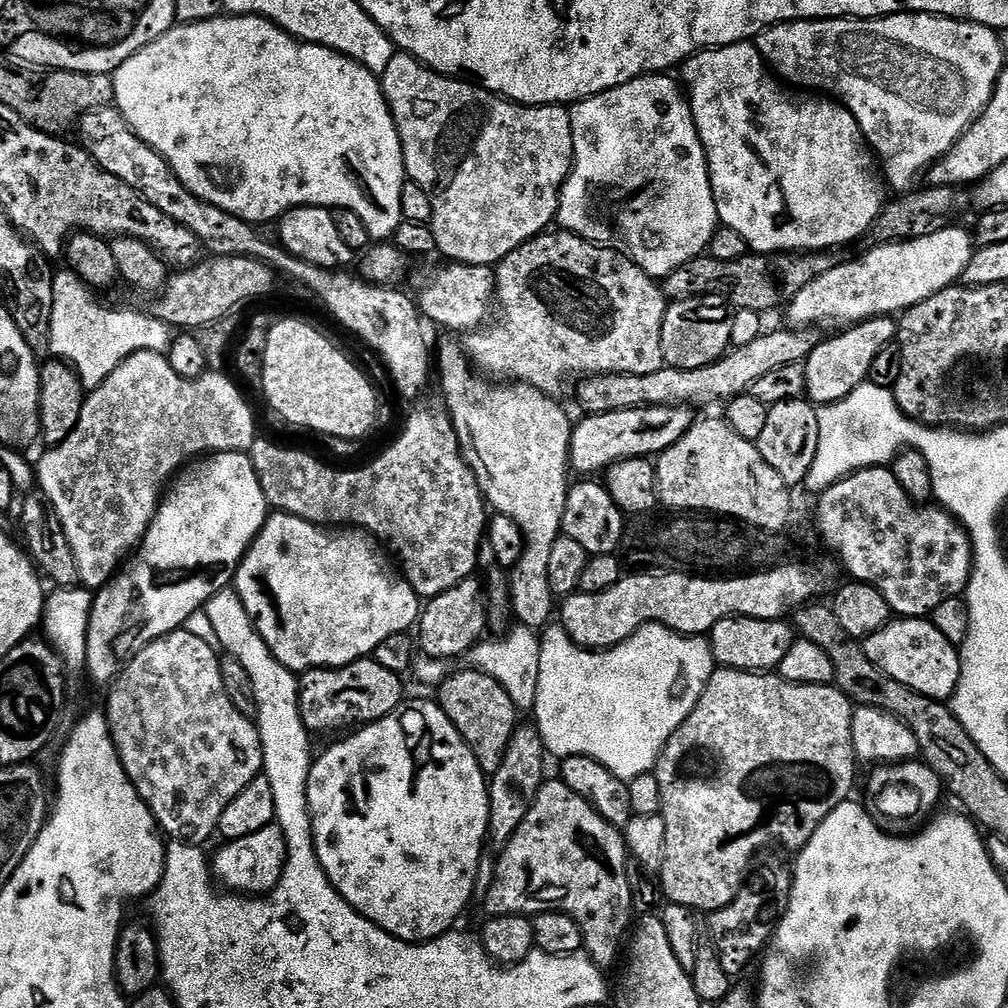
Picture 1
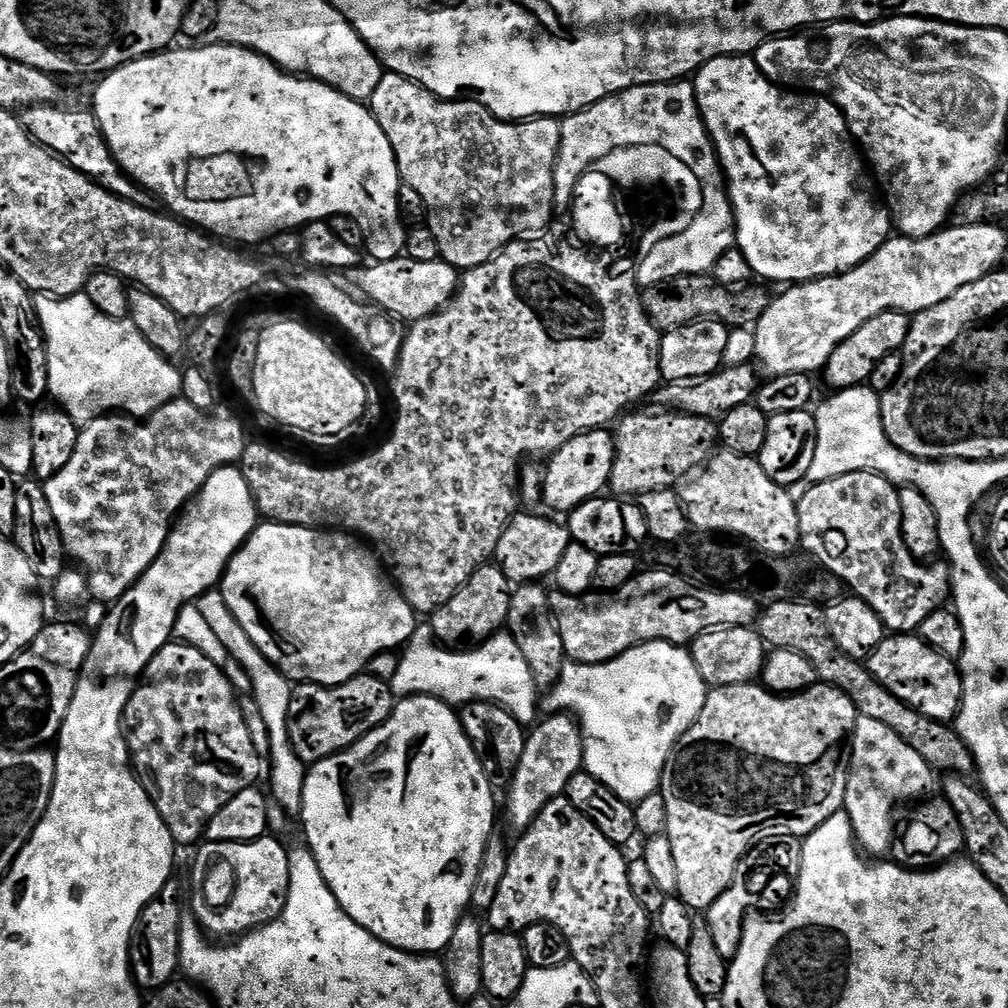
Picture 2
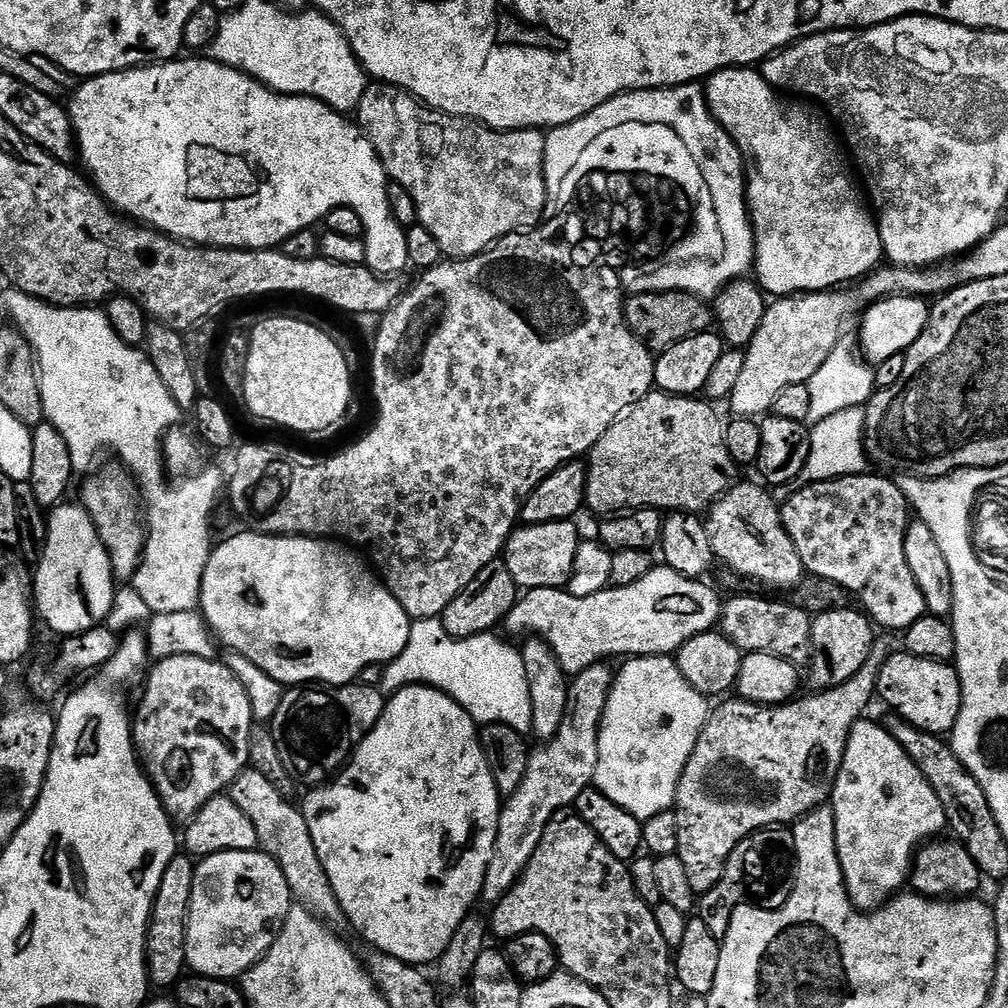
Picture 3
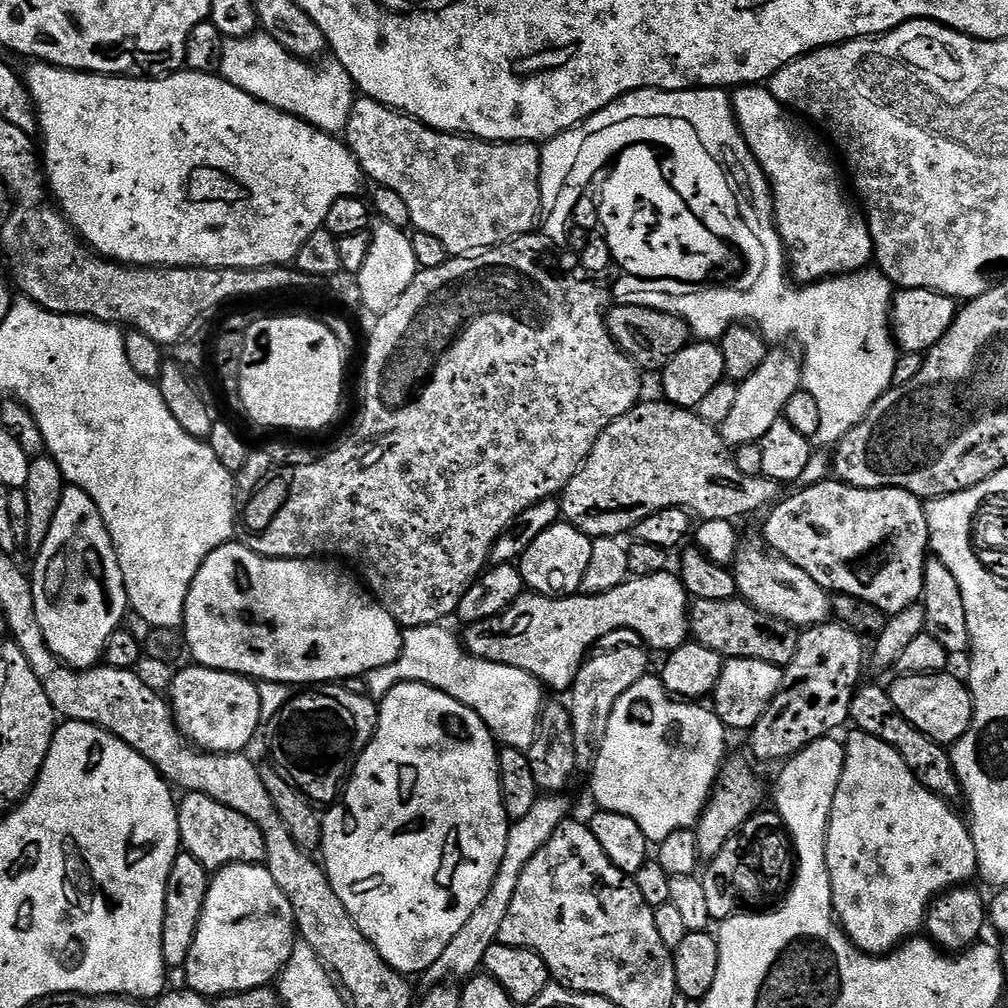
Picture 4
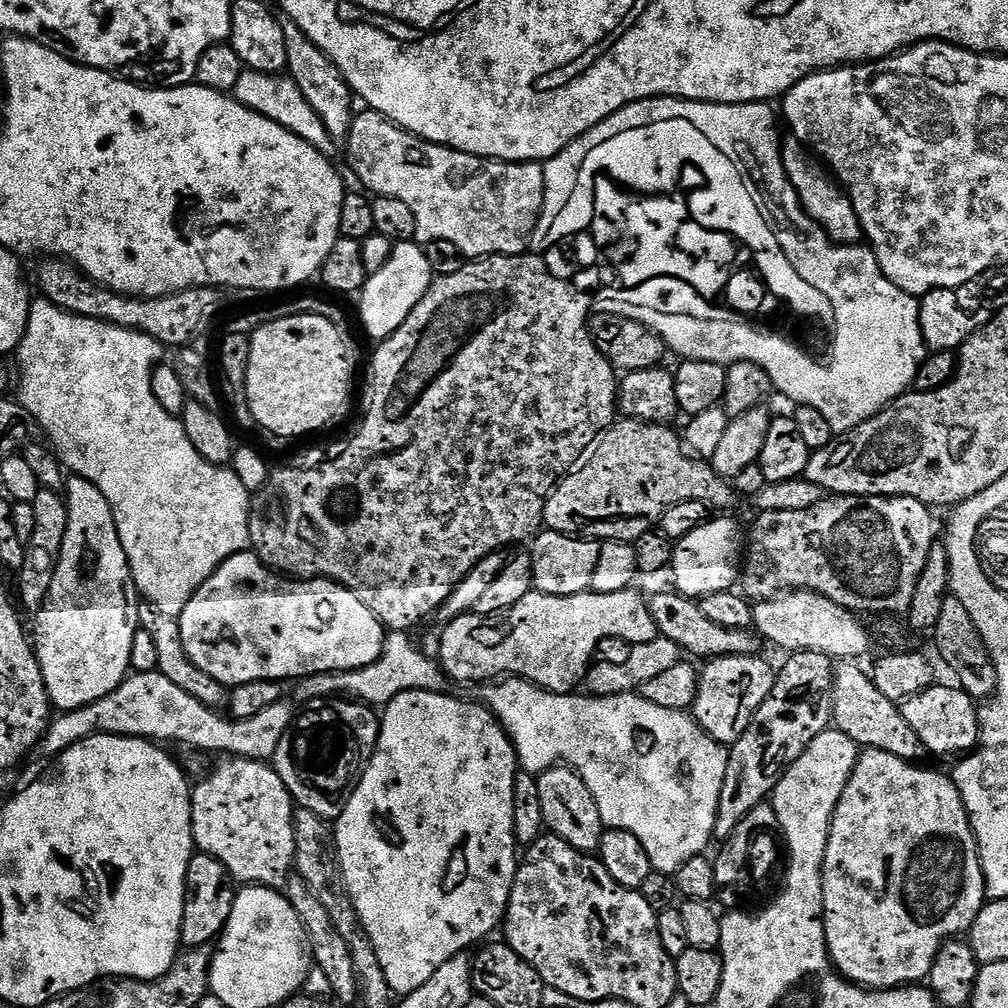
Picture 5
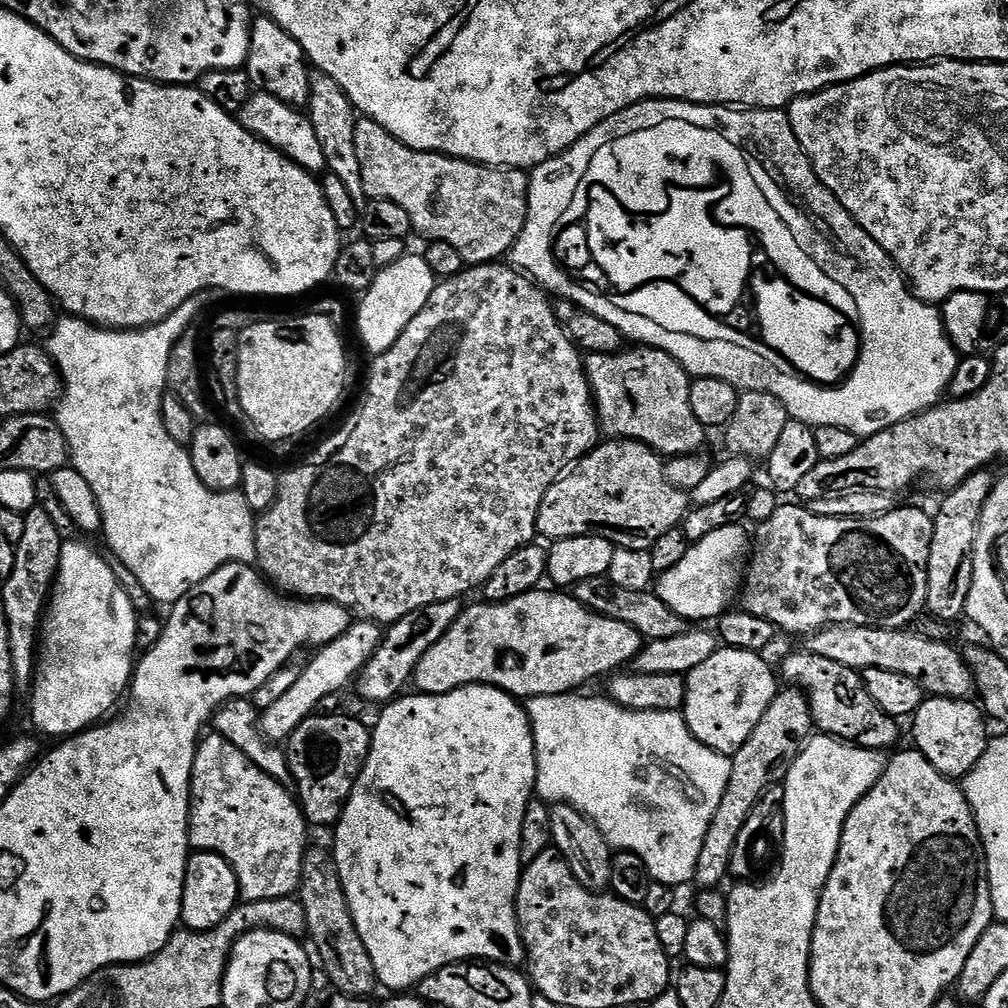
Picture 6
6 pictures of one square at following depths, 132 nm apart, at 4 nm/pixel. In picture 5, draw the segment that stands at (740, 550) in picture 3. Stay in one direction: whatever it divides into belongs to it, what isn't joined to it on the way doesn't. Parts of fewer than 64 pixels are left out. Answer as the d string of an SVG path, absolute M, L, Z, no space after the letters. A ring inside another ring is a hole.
M792 590L757 603L752 610L755 631L765 641L785 648L785 653L821 652L840 662L852 662L864 656L870 645L870 633L861 617L848 608L838 606L817 592Z

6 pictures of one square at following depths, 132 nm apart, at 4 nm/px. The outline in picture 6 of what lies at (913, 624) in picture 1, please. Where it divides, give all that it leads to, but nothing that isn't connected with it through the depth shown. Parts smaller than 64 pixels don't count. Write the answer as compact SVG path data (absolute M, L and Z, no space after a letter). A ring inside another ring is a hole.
M929 695L916 715L911 717L910 724L912 736L916 739L915 751L922 753L930 762L930 766L934 766L934 770L949 778L963 778L970 770L974 770L990 739L989 721L979 703L971 699L955 700Z

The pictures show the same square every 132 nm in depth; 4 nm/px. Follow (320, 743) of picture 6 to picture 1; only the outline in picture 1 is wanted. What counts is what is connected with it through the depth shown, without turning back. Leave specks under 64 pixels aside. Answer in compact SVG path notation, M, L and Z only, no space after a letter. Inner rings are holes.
M374 658L355 660L341 668L309 668L299 677L300 717L309 733L336 732L343 724L363 726L381 720L406 699L401 673L378 666Z

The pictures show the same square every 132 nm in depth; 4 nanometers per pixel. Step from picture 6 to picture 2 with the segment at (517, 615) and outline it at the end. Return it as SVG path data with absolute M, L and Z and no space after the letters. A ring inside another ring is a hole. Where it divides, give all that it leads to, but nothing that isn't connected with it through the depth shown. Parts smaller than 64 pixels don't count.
M641 571L629 584L622 586L617 592L607 594L571 596L559 590L553 591L550 603L552 613L556 615L556 625L562 638L565 657L577 664L601 664L614 659L618 654L622 654L634 646L643 644L645 640L665 640L671 644L688 646L691 645L694 638L698 638L698 634L702 634L707 628L729 628L739 624L748 626L757 619L756 600L754 597L740 592L744 590L719 592L716 589L719 587L701 586L675 571L663 571Z

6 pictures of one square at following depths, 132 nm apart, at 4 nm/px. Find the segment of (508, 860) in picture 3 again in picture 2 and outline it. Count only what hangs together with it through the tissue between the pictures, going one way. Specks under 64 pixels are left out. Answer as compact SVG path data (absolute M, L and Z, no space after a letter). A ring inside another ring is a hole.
M548 714L527 733L522 762L518 762L518 770L512 775L512 783L506 789L508 795L508 824L516 834L526 831L534 822L541 810L551 800L559 800L567 793L570 778L578 774L584 767L584 735L580 733L577 717L571 714Z

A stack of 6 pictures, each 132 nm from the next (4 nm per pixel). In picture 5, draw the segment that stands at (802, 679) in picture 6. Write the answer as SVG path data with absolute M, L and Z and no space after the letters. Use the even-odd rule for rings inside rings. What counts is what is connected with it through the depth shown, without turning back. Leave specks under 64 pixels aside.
M844 662L835 669L836 682L833 685L835 731L846 734L846 738L853 740L861 749L877 748L886 750L886 754L894 754L903 760L913 762L923 761L929 751L927 746L914 734L910 722L906 722L901 705L890 702L878 686L874 686L871 675L859 668L859 663Z

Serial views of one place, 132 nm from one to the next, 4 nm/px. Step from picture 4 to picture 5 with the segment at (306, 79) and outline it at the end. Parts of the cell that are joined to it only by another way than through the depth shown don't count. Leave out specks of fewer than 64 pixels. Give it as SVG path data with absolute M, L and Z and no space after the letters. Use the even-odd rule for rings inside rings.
M245 70L236 82L234 98L242 106L278 122L283 128L290 130L290 134L298 134L298 138L302 138L302 142L310 142L310 146L314 146L314 150L318 150L322 155L329 158L335 157L334 154L338 148L337 141L328 137L326 126L322 126L322 122L318 118L318 114L314 114L310 102L306 102L306 98L302 98L302 90L298 90L298 86L292 81L291 76Z

